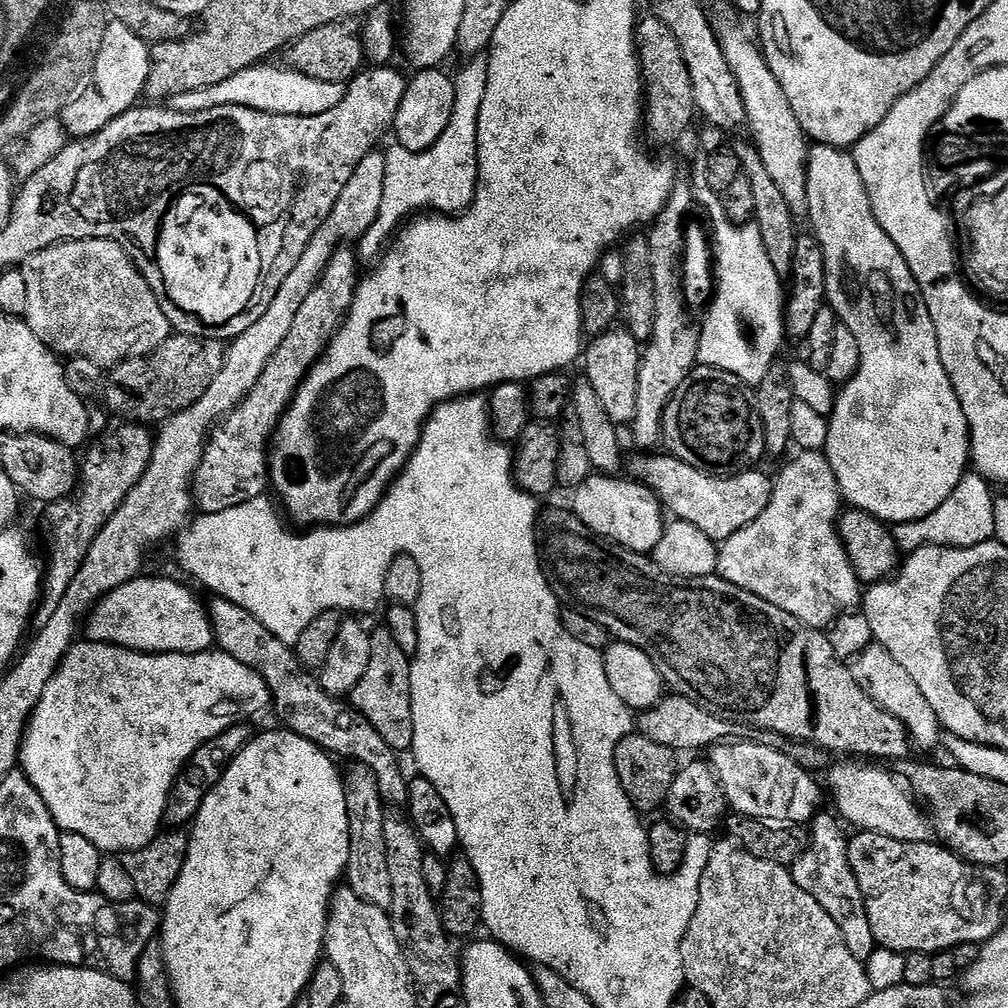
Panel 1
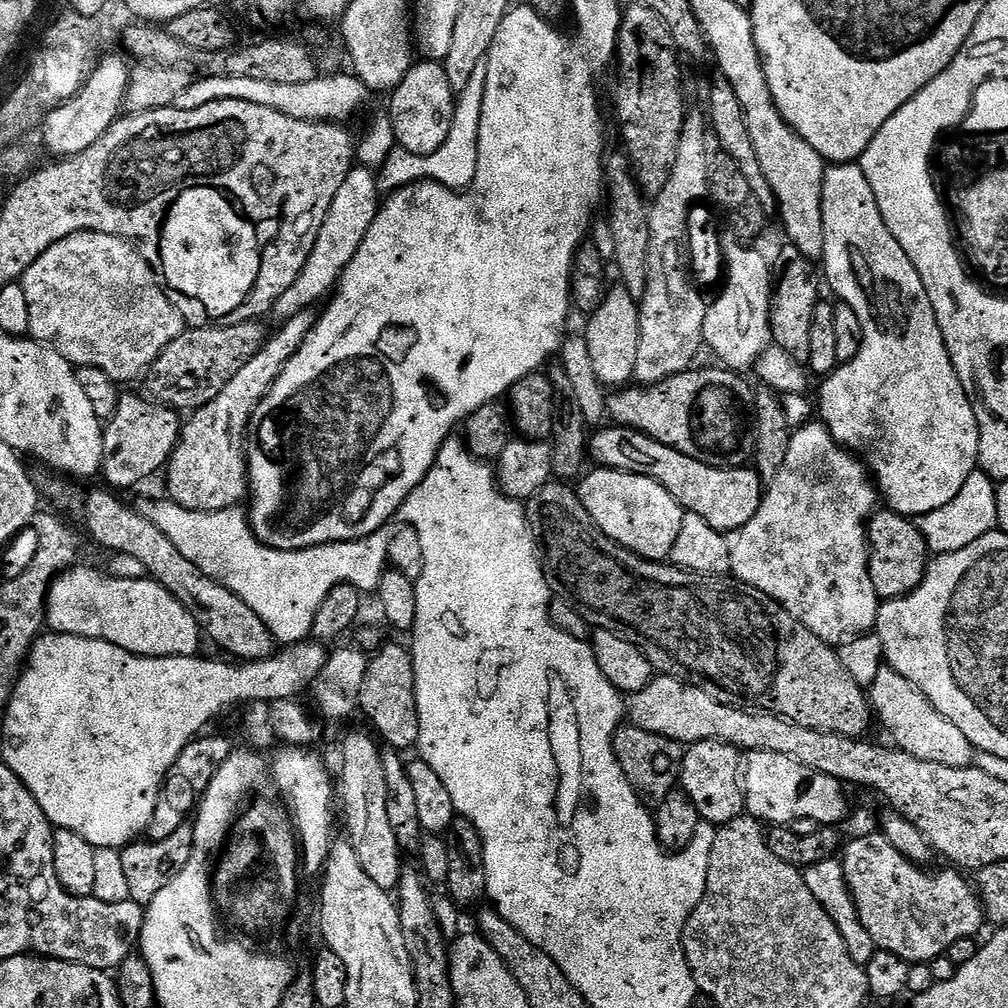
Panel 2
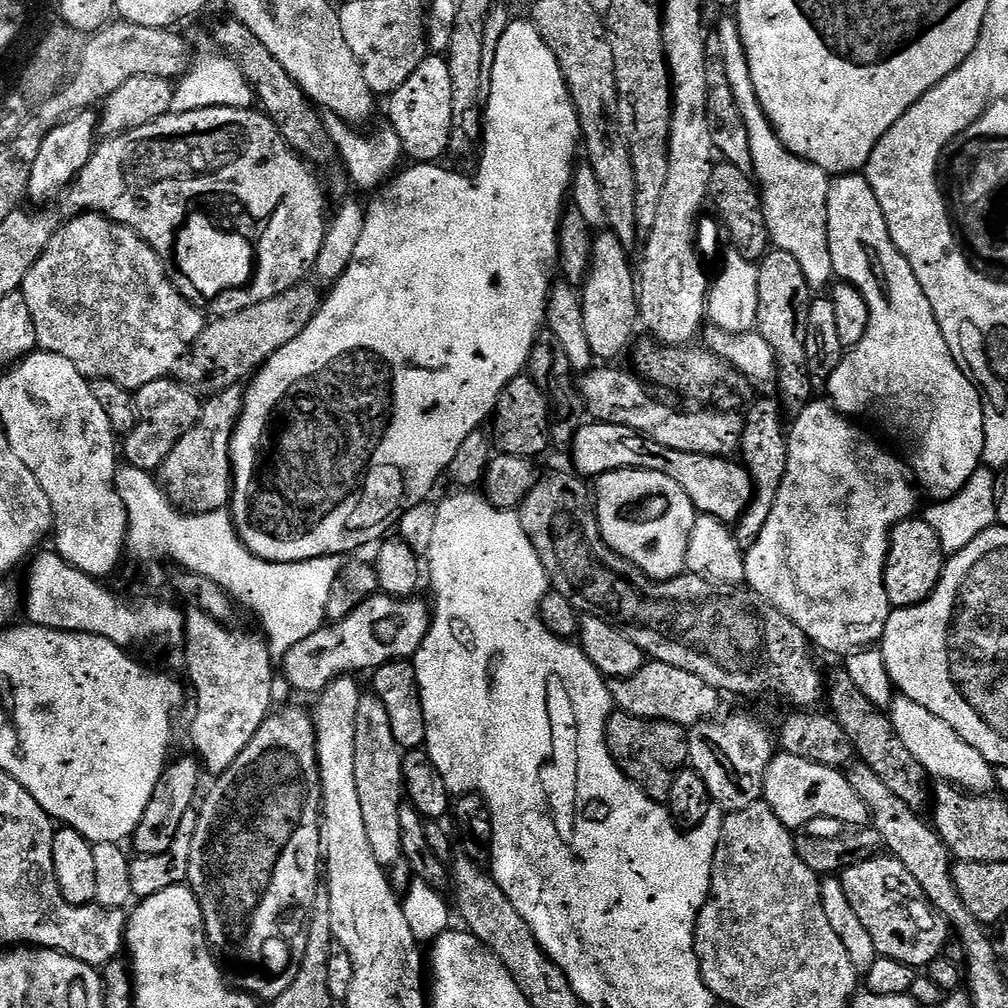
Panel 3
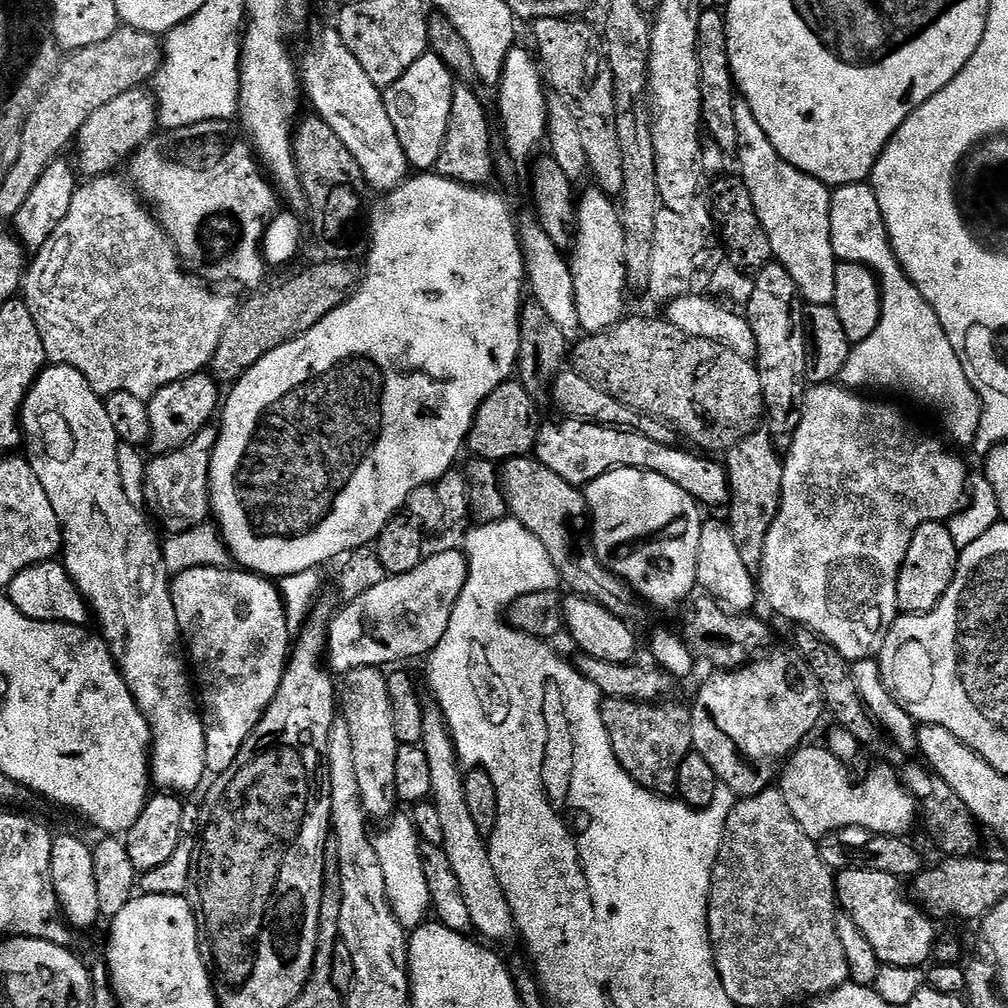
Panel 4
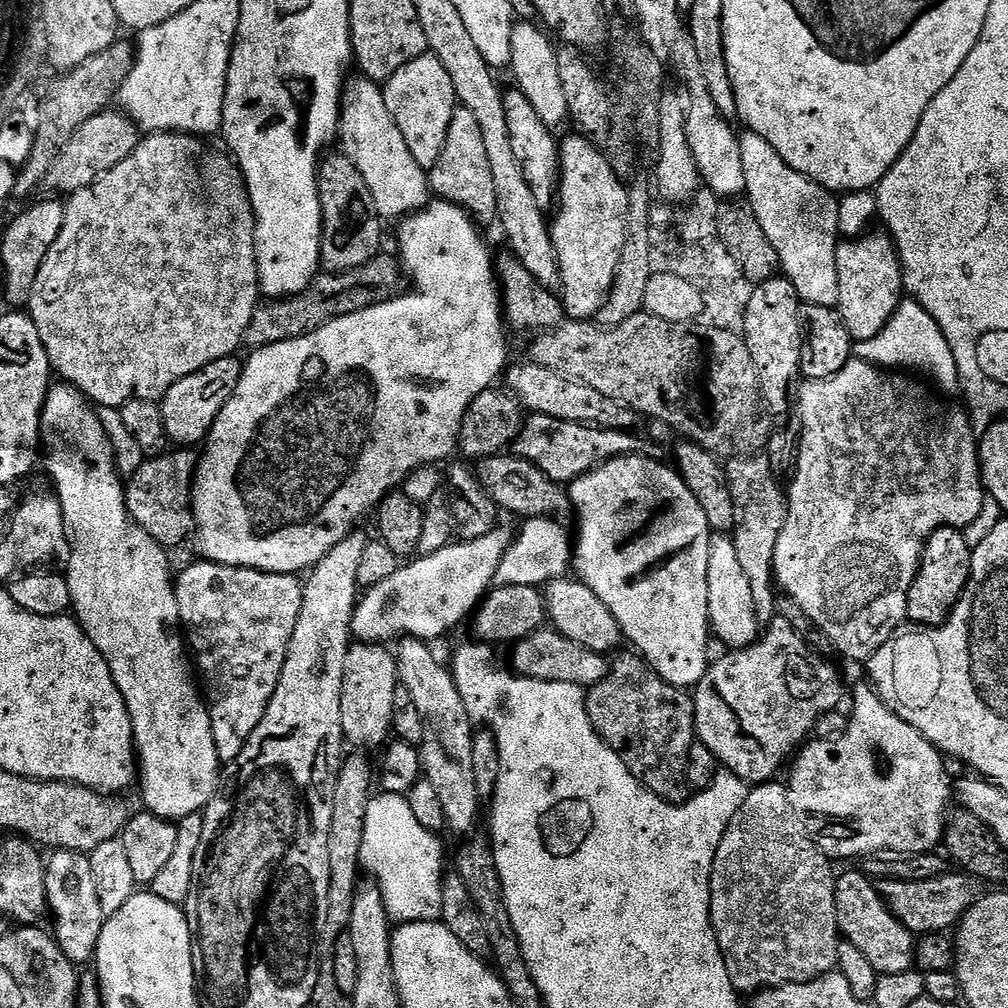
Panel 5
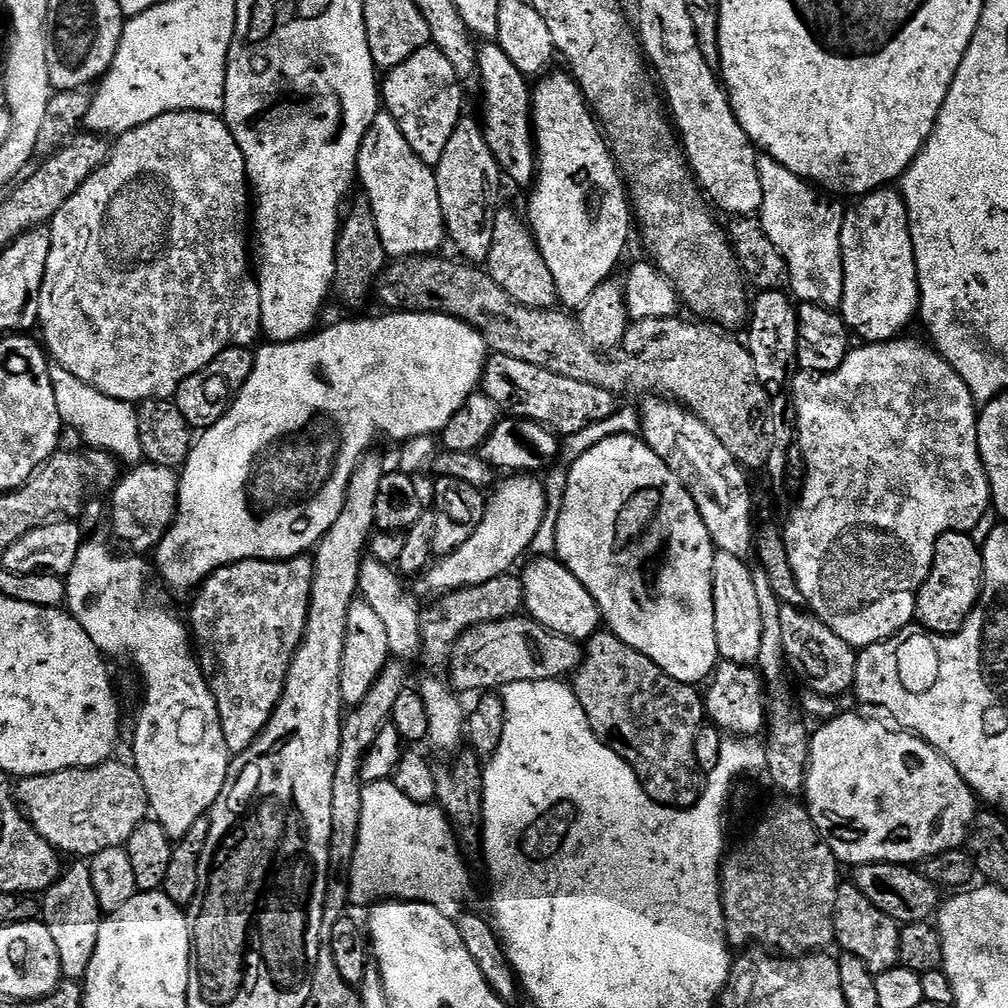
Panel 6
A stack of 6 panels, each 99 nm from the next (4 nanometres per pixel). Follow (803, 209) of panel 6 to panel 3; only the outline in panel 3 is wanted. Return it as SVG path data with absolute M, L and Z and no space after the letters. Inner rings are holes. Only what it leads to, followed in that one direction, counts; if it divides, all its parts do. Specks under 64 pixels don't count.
M728 18L716 28L716 36L720 39L719 59L726 66L726 78L730 78L730 90L734 90L734 98L738 102L738 110L742 110L742 122L746 122L746 134L750 134L750 154L754 158L754 180L760 189L760 200L764 204L768 239L773 245L786 254L791 254L802 266L802 274L806 274L809 288L819 290L827 289L833 283L832 259L830 258L830 242L828 241L828 219L826 218L826 198L830 177L827 172L798 158L776 136L772 124L766 118L762 106L758 102L758 94L754 94L754 82L750 78L750 66L746 62L746 50L742 46L740 31L735 19Z

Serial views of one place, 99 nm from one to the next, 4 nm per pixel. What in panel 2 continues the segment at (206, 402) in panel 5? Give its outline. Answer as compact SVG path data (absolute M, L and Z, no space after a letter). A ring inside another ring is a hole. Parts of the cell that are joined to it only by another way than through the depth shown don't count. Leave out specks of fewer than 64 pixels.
M121 395L118 410L112 420L104 424L104 453L100 463L100 472L109 489L136 488L143 480L148 480L156 471L163 469L172 456L172 452L180 443L182 416L177 409L168 408L165 404L158 404L151 398Z

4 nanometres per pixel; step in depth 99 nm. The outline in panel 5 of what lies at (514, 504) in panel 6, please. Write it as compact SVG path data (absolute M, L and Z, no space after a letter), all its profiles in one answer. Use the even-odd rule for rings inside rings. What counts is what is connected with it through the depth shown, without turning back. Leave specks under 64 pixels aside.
M497 526L492 529L490 534L486 534L482 538L467 542L453 542L447 548L438 550L438 554L420 556L405 563L394 574L390 574L390 578L386 578L386 582L378 582L359 597L356 612L352 615L353 637L360 642L371 640L389 642L388 640L392 639L395 641L396 634L402 631L404 632L402 634L409 634L411 637L425 642L433 642L432 640L438 639L447 628L454 627L464 615L467 617L484 599L493 585L498 566L508 552L508 547L512 545L513 539L514 532L503 526Z

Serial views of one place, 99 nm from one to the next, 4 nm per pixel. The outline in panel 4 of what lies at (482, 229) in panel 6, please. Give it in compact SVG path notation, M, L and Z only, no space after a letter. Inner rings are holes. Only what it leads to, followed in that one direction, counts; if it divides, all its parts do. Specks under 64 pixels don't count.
M468 82L456 84L454 98L450 102L450 122L446 130L446 142L442 142L442 154L438 154L438 162L434 169L435 175L446 176L450 180L456 180L460 184L473 186L487 185L487 180L494 176L494 164L492 168L492 142L488 130L488 114L484 110L484 104L480 96L468 85Z

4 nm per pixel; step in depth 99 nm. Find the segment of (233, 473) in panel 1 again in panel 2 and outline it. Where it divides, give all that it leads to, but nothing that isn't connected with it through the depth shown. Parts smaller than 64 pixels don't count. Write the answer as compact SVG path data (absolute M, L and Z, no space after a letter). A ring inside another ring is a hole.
M309 310L299 312L297 316L292 316L285 321L278 332L274 333L273 336L271 333L265 339L264 345L258 350L258 354L254 354L254 358L250 358L250 362L246 362L246 366L242 366L242 370L238 370L238 374L234 374L234 378L230 378L230 382L226 382L226 386L222 386L218 398L206 402L206 406L195 409L189 415L192 417L189 420L187 417L183 421L180 430L180 443L173 450L166 465L166 473L168 472L167 499L173 500L174 503L186 510L194 510L195 512L217 512L218 510L234 508L241 503L239 500L243 496L245 499L250 488L250 481L242 444L236 441L236 428L251 429L253 414L256 413L260 403L266 398L277 378L282 374L288 360L298 354L302 342L306 342L306 338L311 334L317 319L317 313Z

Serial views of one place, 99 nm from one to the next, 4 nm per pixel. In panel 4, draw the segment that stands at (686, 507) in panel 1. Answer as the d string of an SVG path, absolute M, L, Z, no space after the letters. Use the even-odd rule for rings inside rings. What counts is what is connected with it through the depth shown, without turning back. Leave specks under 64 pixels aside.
M575 418L561 419L561 424L558 421L552 420L549 422L541 423L538 430L538 438L536 439L536 446L534 449L535 459L542 462L542 466L546 466L546 470L554 470L554 474L558 474L558 478L566 478L566 482L570 482L575 488L583 489L592 480L597 480L602 474L613 472L616 468L641 468L647 472L654 474L662 474L666 478L670 478L670 482L674 482L674 486L682 486L682 490L686 490L686 494L690 494L696 500L697 504L707 506L707 504L720 504L720 506L727 505L730 497L728 494L728 470L723 463L715 464L712 460L707 460L707 455L697 454L695 451L687 452L686 449L680 448L681 446L673 446L670 444L663 444L662 442L654 442L654 438L646 438L641 432L633 432L627 428L617 428L610 424L593 424L590 420L578 420Z

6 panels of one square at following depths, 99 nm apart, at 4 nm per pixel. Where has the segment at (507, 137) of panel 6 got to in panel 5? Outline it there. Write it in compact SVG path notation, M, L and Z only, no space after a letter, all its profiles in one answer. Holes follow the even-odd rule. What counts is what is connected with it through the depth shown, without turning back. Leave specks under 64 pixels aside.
M518 90L504 92L504 106L506 108L506 126L510 126L510 147L514 150L515 157L518 158L518 166L522 168L522 175L526 178L526 183L534 193L534 199L538 206L548 210L557 203L558 200L558 177L560 174L560 146L558 136L555 131L549 130L538 118L534 106Z

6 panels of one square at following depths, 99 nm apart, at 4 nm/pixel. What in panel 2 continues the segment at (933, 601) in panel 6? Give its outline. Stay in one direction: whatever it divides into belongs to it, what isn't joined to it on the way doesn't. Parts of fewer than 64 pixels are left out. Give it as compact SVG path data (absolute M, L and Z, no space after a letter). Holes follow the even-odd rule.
M891 510L873 512L868 519L868 547L870 582L874 582L874 590L881 601L909 596L922 582L928 569L930 551L926 538L909 517L899 516Z

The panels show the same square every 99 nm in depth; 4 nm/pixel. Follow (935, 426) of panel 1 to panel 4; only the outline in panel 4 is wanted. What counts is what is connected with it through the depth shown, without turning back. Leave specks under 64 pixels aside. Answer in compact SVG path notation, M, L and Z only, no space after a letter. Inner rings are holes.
M871 183L843 184L832 192L830 242L834 246L837 261L864 264L876 273L876 279L880 282L882 302L880 324L874 330L874 334L870 334L870 338L853 347L852 353L848 355L846 366L840 371L839 383L853 390L889 388L892 392L905 392L906 395L913 396L920 404L932 404L934 411L941 412L940 420L948 431L947 439L953 445L975 445L984 413L980 395L976 393L974 386L970 386L970 378L966 378L966 370L962 370L962 362L958 362L958 354L954 354L954 346L950 346L950 338L946 338L946 330L942 330L942 322L938 322L938 314L934 314L930 302L926 302L926 298L918 294L918 286L914 286L914 282L910 282L910 278L902 270L892 249L886 222L882 218L882 210L878 210L878 198L874 194Z

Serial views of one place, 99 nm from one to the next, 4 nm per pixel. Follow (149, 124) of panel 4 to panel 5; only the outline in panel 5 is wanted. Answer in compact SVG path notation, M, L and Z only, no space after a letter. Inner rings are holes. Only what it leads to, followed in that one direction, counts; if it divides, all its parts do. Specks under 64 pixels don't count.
M105 110L94 114L94 118L86 118L78 130L62 146L58 158L54 158L54 166L46 174L43 187L53 188L56 192L71 194L88 188L104 172L109 172L118 162L124 162L134 152L142 139L141 129L123 111Z

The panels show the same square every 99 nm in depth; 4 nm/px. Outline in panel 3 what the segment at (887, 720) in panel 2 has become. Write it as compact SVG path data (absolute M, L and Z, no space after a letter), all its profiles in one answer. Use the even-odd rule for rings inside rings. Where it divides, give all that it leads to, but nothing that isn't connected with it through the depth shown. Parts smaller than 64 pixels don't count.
M897 695L892 701L890 715L894 722L894 730L898 730L898 738L906 745L906 750L922 762L922 766L928 771L929 777L937 781L954 784L965 792L973 794L988 794L997 787L996 768L970 742L966 742L954 730L954 726L946 726L938 714L930 714L926 706L918 706L918 702L910 702L910 698Z

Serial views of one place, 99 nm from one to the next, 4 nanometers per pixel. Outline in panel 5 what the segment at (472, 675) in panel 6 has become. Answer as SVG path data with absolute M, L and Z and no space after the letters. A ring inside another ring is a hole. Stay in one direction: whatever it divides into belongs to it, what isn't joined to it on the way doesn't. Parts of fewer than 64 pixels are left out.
M551 626L539 628L537 632L515 641L510 651L512 651L510 668L515 675L528 676L531 680L566 682L585 690L595 686L602 678L606 678L610 663L605 653L590 650L590 646L582 646L582 642L566 638Z

